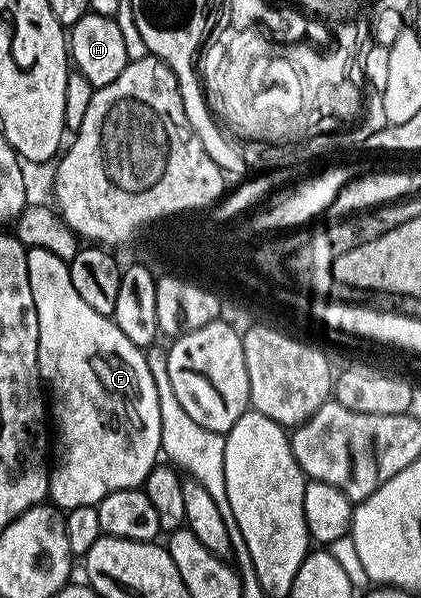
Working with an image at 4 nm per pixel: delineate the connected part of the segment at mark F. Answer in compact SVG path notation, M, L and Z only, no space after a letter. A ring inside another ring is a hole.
M31 247L26 250L27 257L27 277L31 281L31 297L35 301L35 313L39 317L39 373L41 382L47 388L47 399L51 404L51 431L55 436L55 462L52 464L49 473L49 499L52 506L68 513L71 509L80 507L96 507L103 497L111 493L119 493L119 489L131 489L132 487L144 488L147 477L153 472L153 468L158 466L159 456L162 454L160 443L160 415L159 415L159 394L156 392L155 378L147 369L145 352L140 347L136 347L115 325L115 321L103 313L95 313L83 297L75 290L75 284L71 282L68 262L60 260L59 257L51 253L48 249Z

